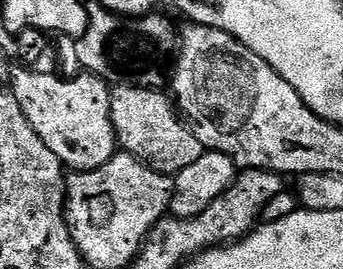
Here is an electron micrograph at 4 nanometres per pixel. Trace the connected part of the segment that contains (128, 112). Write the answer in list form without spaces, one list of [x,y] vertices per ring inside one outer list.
[[[116,85],[111,88],[111,93],[110,113],[116,130],[116,142],[127,154],[169,177],[175,177],[179,171],[186,169],[186,165],[194,165],[194,161],[204,155],[206,148],[200,144],[198,137],[194,137],[178,114],[173,100],[163,90]]]

